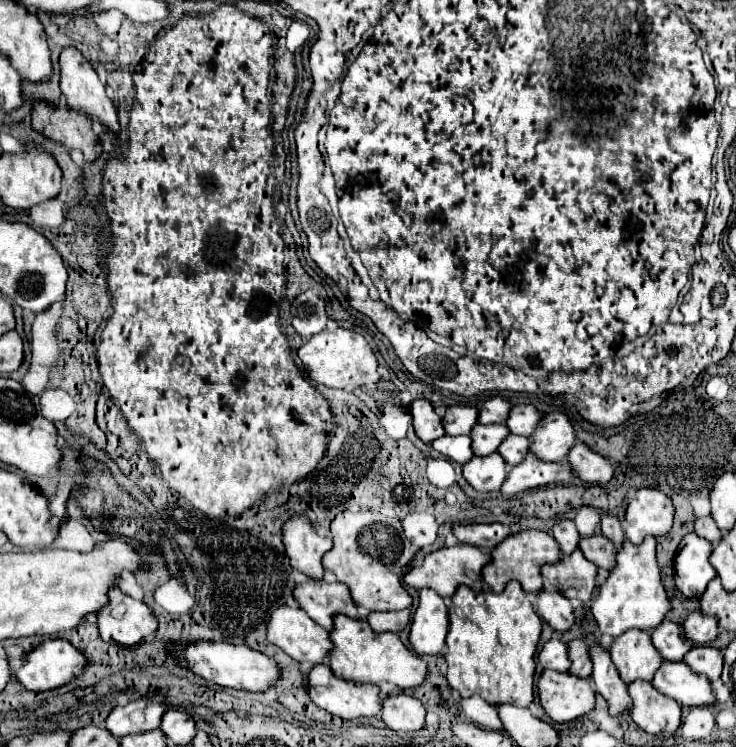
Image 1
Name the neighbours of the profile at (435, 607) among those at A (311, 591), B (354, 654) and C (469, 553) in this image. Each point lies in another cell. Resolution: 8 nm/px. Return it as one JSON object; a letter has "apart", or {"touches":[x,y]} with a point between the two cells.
{"A":"apart","B":{"touches":[416,652]},"C":{"touches":[435,591]}}

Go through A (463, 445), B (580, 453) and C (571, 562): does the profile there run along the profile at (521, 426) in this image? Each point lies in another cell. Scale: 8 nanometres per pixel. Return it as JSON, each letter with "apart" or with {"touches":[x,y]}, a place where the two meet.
{"A":"apart","B":"apart","C":"apart"}

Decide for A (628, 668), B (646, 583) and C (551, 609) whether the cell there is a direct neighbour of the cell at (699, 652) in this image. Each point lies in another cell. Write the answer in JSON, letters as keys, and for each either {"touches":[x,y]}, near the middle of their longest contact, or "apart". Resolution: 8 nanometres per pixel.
{"A":"apart","B":"apart","C":"apart"}

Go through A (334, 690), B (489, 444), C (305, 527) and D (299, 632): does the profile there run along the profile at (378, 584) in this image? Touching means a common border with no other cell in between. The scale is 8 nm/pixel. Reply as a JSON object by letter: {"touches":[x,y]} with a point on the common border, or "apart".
{"A":"apart","B":"apart","C":{"touches":[327,551]},"D":"apart"}

